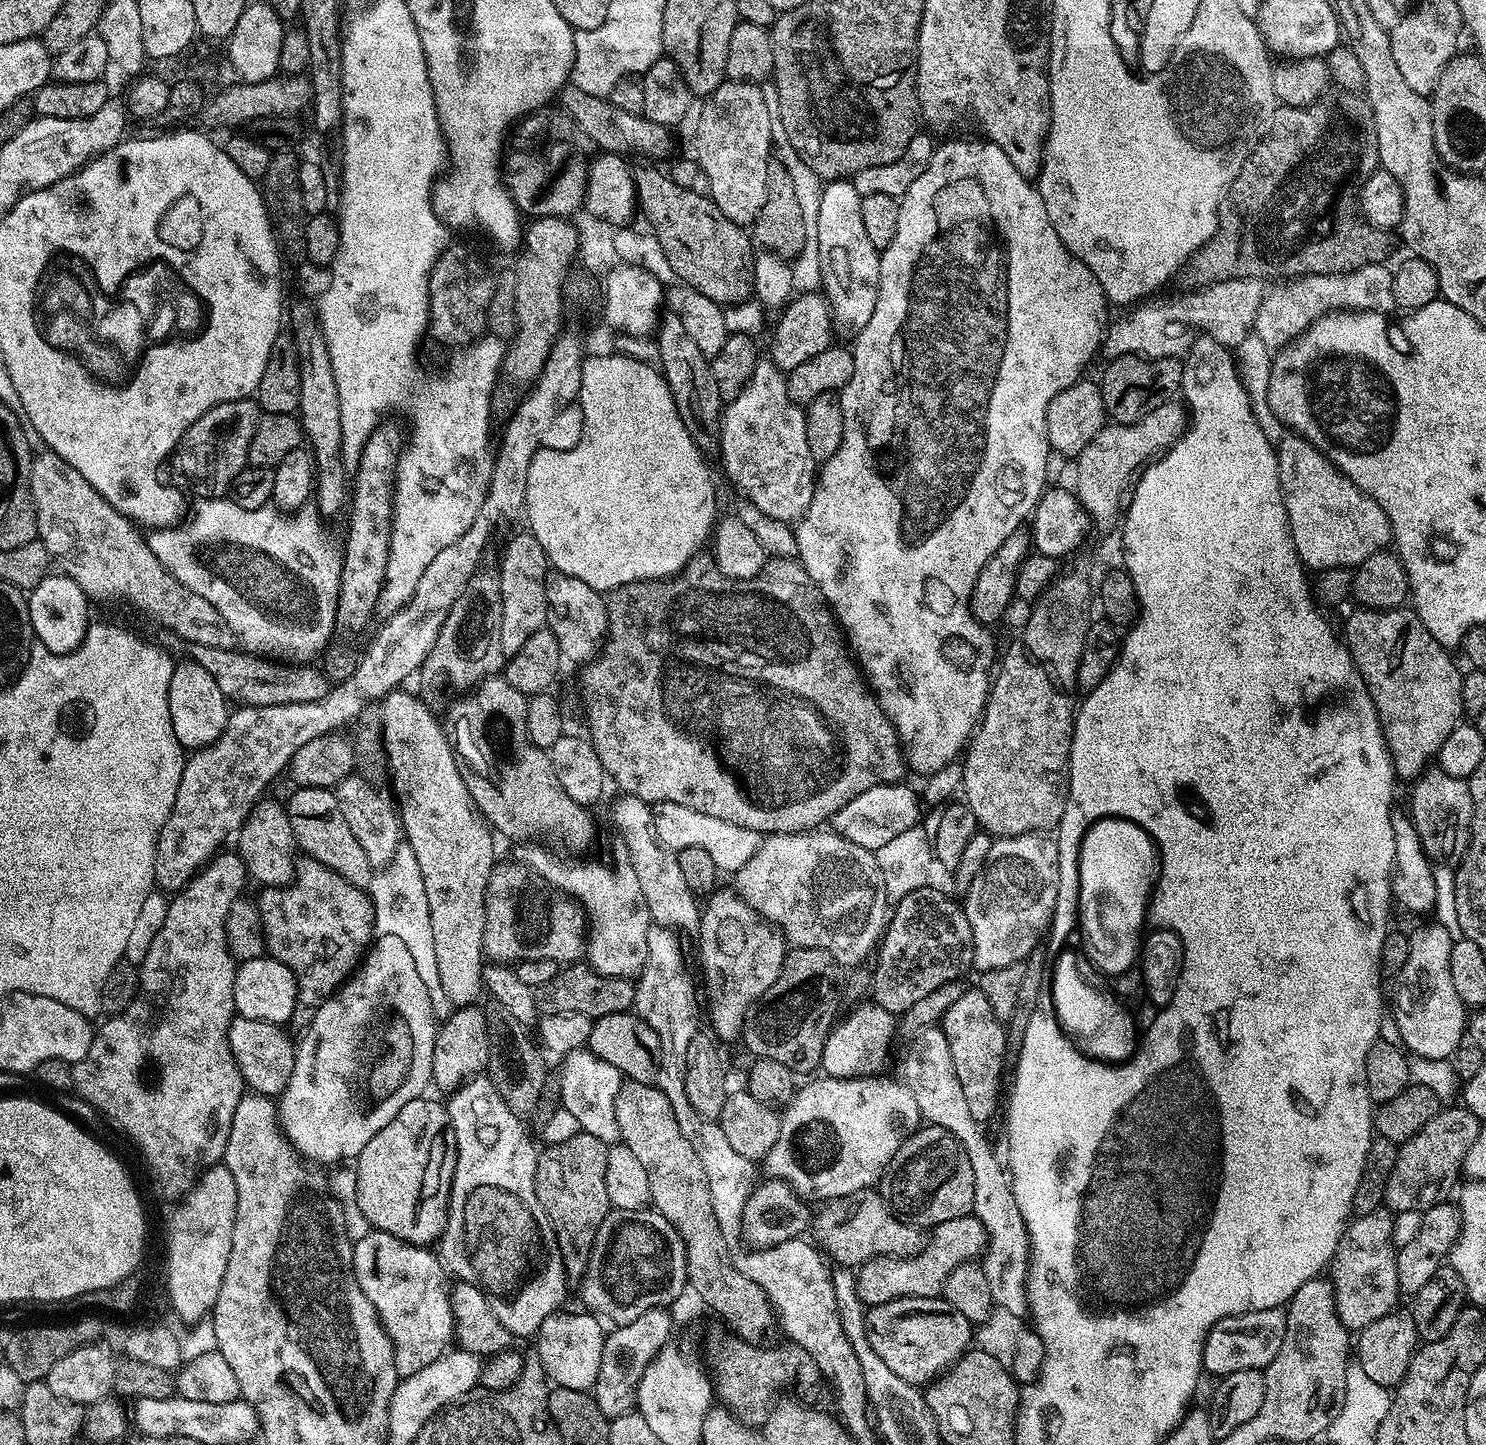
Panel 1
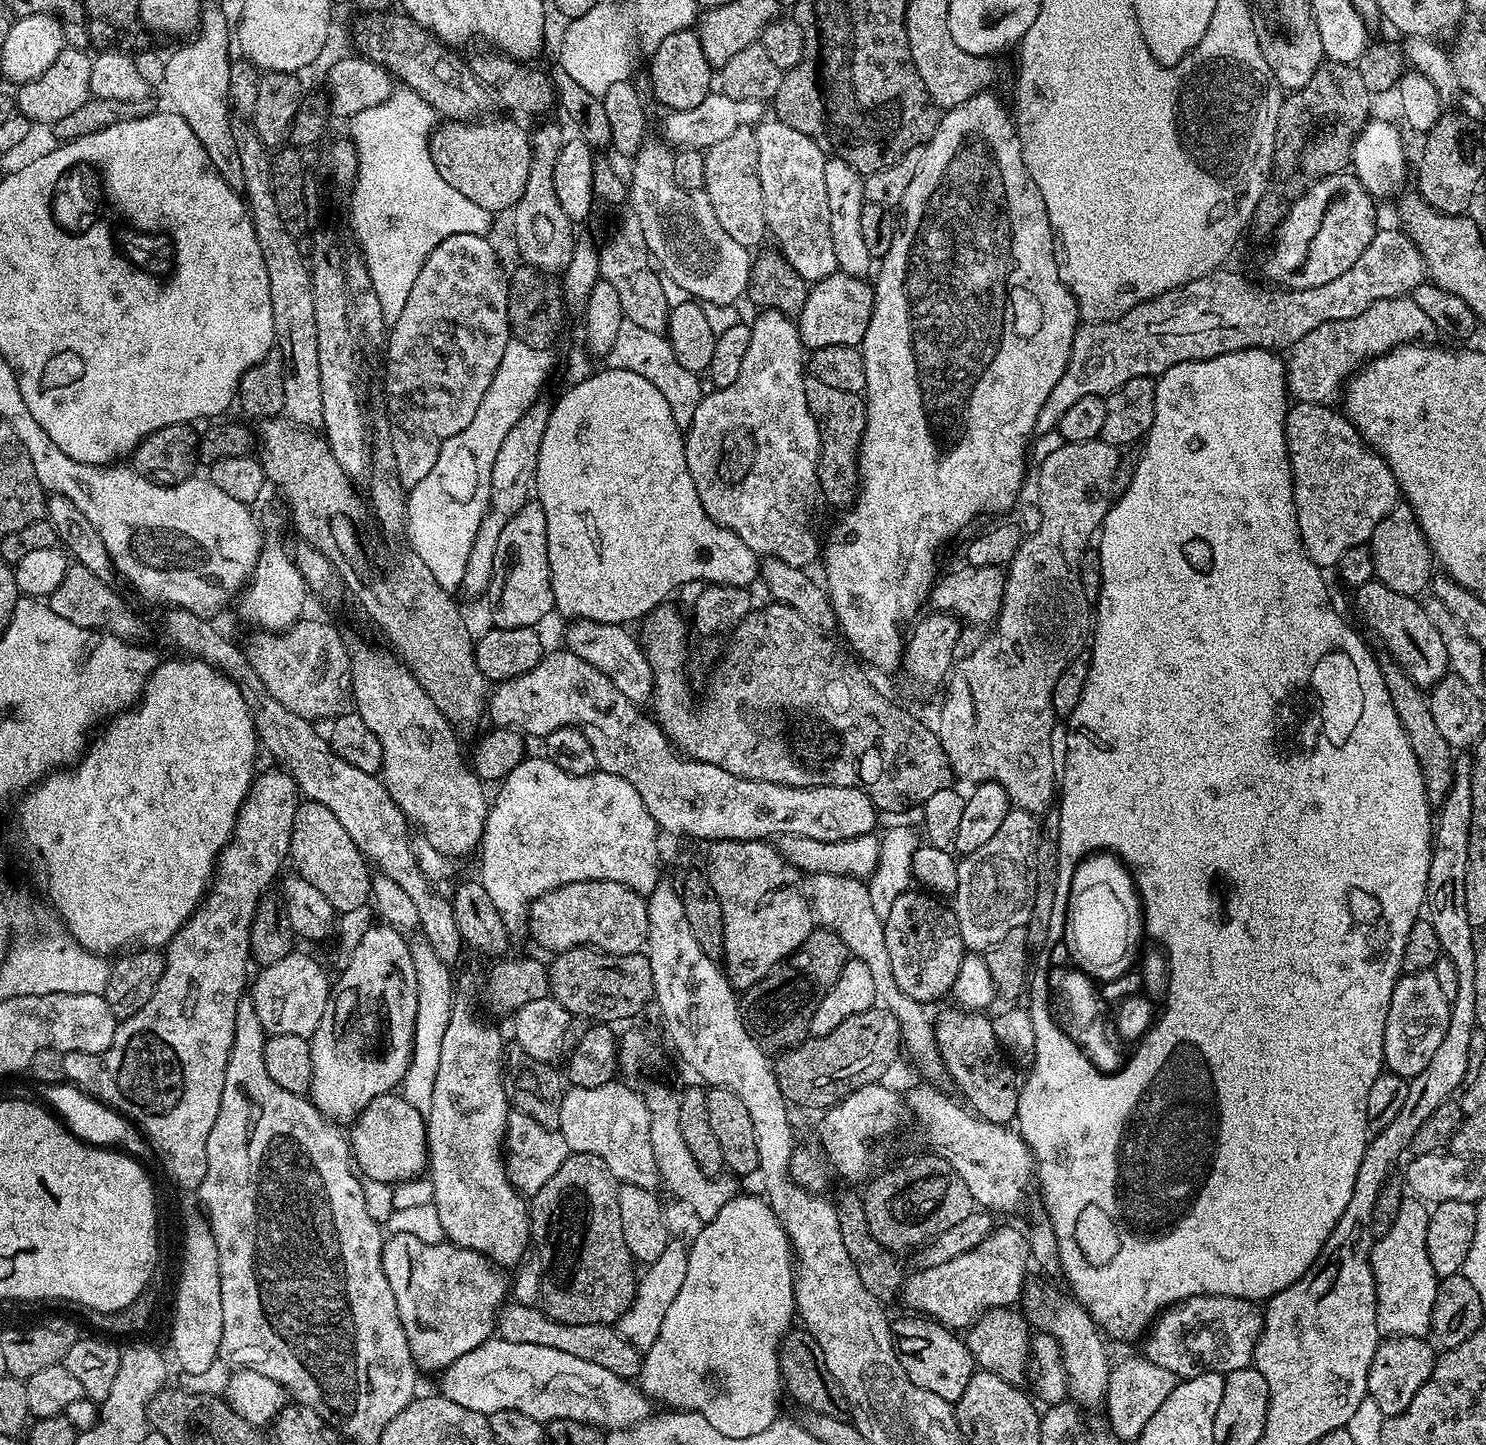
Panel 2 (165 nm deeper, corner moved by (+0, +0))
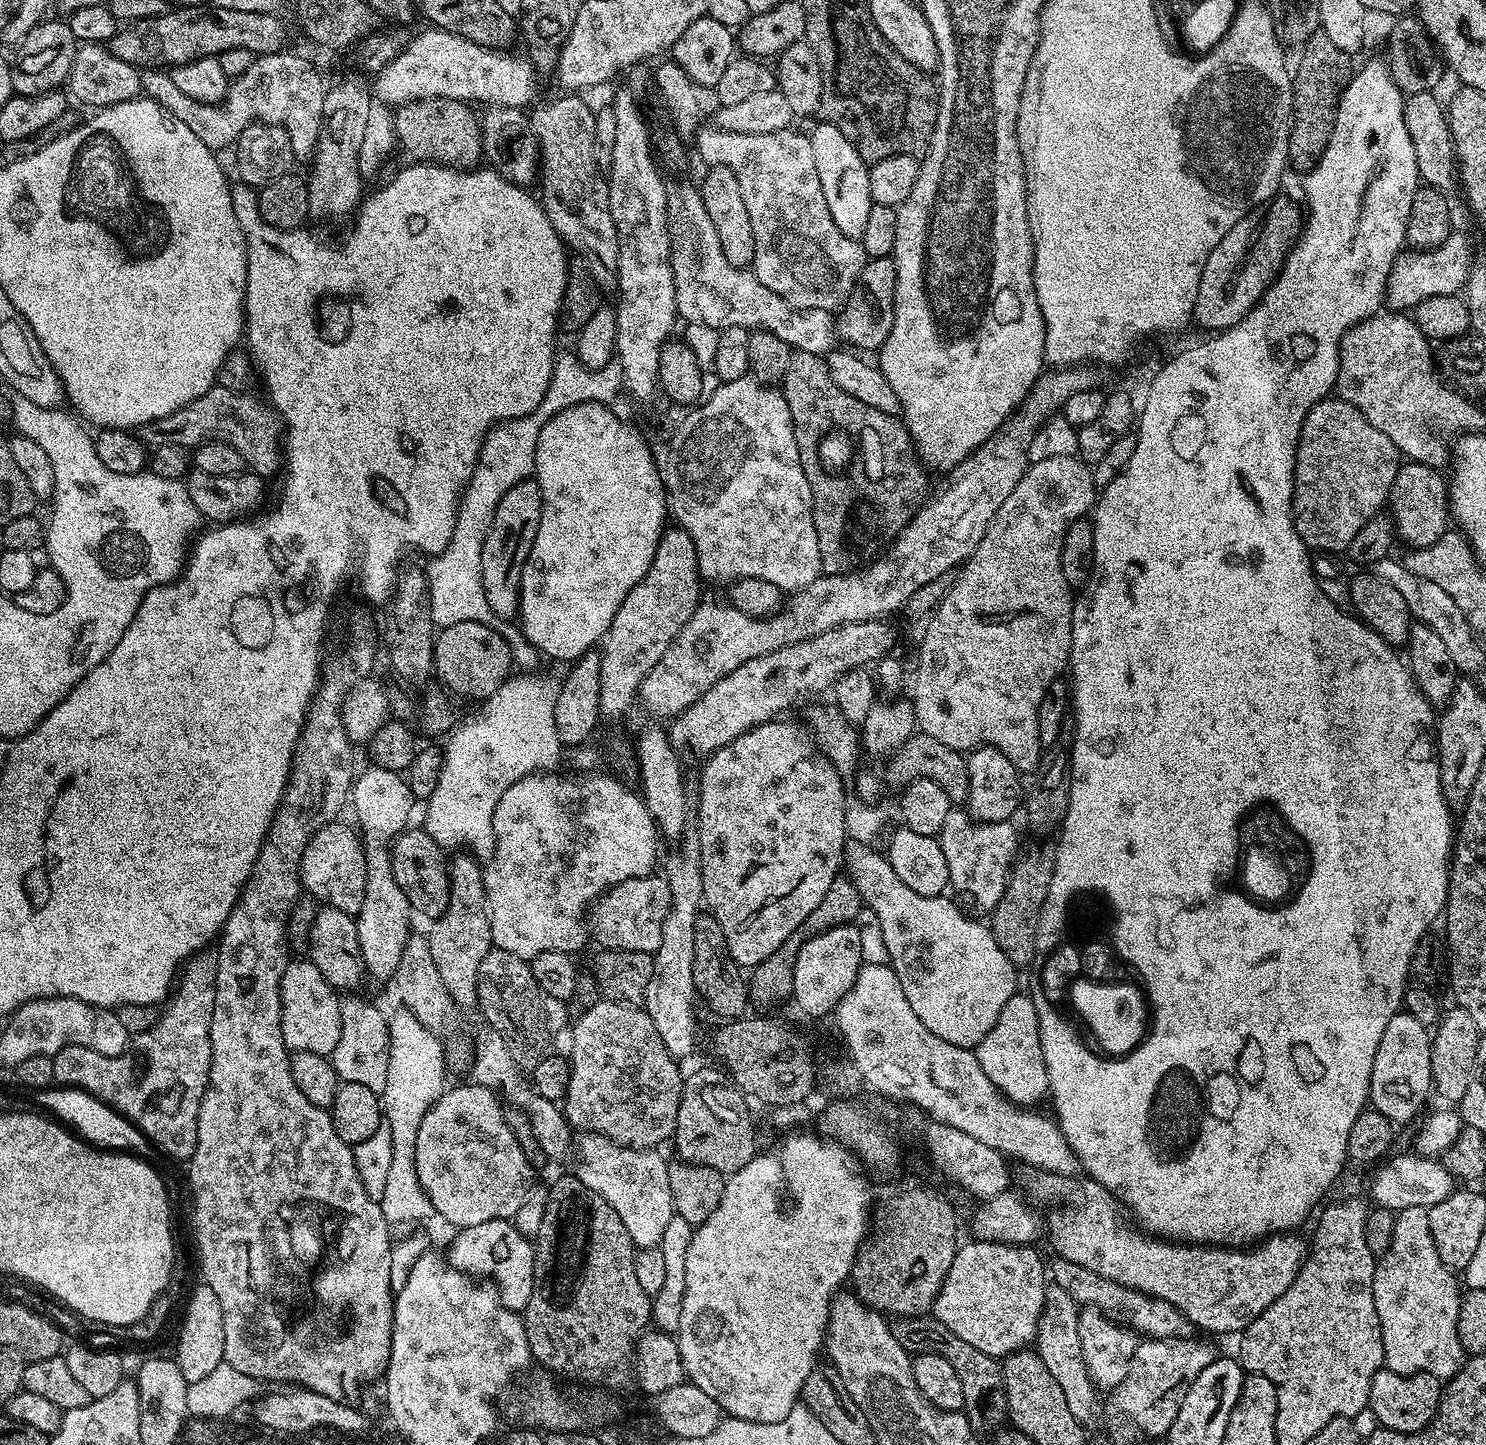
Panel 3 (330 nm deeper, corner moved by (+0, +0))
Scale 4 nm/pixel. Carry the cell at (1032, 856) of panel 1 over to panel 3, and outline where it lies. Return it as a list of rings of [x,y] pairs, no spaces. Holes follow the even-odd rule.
[[[954,810],[946,818],[938,839],[949,866],[951,891],[956,891],[955,899],[965,909],[992,914],[1003,898],[1021,851],[1020,836],[1013,824],[1007,820],[997,824],[977,822],[964,810]]]

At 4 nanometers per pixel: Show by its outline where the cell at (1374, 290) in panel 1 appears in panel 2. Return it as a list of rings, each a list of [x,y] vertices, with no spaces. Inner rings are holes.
[[[1408,296],[1374,302],[1365,312],[1349,320],[1322,322],[1322,326],[1310,330],[1301,340],[1294,342],[1287,353],[1289,397],[1293,401],[1335,405],[1341,399],[1348,377],[1369,358],[1381,356],[1401,344],[1423,341],[1423,336],[1433,335],[1433,332],[1430,318],[1426,318],[1418,302]]]

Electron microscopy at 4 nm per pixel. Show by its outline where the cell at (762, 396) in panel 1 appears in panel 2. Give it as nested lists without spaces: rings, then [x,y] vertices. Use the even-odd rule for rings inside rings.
[[[764,310],[759,313],[756,321],[751,321],[750,347],[746,349],[746,358],[742,362],[742,371],[738,378],[730,382],[730,386],[709,391],[701,398],[701,404],[694,413],[693,421],[686,429],[684,449],[686,450],[686,466],[690,466],[690,478],[694,478],[694,488],[698,490],[704,513],[721,528],[728,528],[750,550],[761,557],[776,557],[782,562],[796,568],[807,569],[812,559],[817,559],[822,548],[822,540],[816,537],[816,507],[822,504],[820,487],[820,435],[818,426],[810,414],[810,406],[806,406],[806,349],[800,341],[800,332],[796,329],[796,320],[785,316],[783,312]]]

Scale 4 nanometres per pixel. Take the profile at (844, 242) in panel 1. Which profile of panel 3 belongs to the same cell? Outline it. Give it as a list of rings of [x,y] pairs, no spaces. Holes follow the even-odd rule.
[[[820,122],[810,132],[814,146],[814,166],[818,166],[818,182],[822,182],[822,195],[826,198],[826,206],[830,206],[830,218],[834,218],[834,226],[842,230],[851,240],[859,240],[862,230],[866,230],[866,222],[872,209],[870,194],[869,165],[858,154],[858,150],[838,130],[838,126]]]

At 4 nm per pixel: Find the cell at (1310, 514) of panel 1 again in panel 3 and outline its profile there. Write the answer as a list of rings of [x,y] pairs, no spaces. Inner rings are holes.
[[[1339,398],[1319,400],[1304,419],[1294,466],[1292,521],[1305,546],[1320,554],[1343,553],[1354,542],[1354,534],[1383,509],[1380,508],[1383,504],[1385,507],[1389,503],[1401,463],[1402,457],[1394,442],[1378,426],[1370,426],[1353,404]]]

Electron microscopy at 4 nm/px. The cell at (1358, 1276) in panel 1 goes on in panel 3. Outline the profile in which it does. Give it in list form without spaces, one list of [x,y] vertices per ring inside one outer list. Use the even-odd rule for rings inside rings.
[[[1410,1206],[1406,1210],[1395,1213],[1394,1238],[1390,1242],[1390,1250],[1386,1253],[1386,1261],[1377,1263],[1372,1285],[1374,1286],[1374,1310],[1378,1310],[1378,1322],[1382,1330],[1382,1346],[1384,1347],[1384,1367],[1394,1374],[1409,1376],[1425,1372],[1442,1382],[1452,1379],[1466,1359],[1462,1350],[1462,1342],[1458,1342],[1458,1310],[1462,1284],[1457,1273],[1448,1268],[1438,1258],[1438,1250],[1434,1246],[1434,1238],[1430,1234],[1430,1218],[1427,1208]]]

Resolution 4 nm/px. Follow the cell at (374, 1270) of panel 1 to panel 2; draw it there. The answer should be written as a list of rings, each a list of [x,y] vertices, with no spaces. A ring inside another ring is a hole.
[[[396,1232],[385,1239],[382,1250],[382,1270],[386,1270],[386,1282],[390,1282],[390,1290],[394,1290],[398,1318],[406,1330],[412,1361],[417,1369],[424,1371],[425,1368],[436,1373],[450,1367],[455,1360],[462,1358],[462,1354],[470,1354],[470,1350],[493,1339],[500,1305],[505,1303],[510,1292],[505,1273],[491,1260],[469,1248],[460,1248],[451,1242],[443,1243],[427,1244],[412,1232]]]

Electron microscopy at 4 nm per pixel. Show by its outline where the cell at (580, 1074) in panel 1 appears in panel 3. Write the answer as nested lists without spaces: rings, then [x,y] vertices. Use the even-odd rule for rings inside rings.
[[[589,1131],[578,1140],[580,1172],[578,1179],[587,1188],[594,1190],[622,1218],[622,1226],[630,1234],[637,1249],[656,1248],[674,1214],[670,1194],[669,1161],[659,1156],[659,1151],[650,1148],[625,1148],[615,1144],[609,1136]]]

